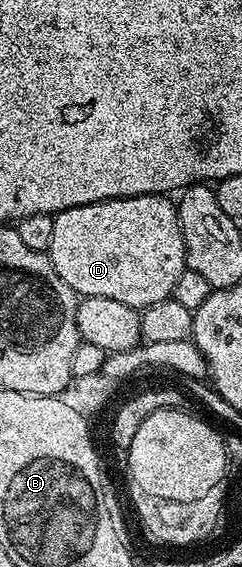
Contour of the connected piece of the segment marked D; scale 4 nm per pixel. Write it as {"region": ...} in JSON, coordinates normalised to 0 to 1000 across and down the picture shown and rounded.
{"region":[[[657,342],[649,346],[533,346],[529,349],[496,349],[492,353],[380,356],[364,363],[314,363],[310,367],[285,367],[281,370],[236,376],[223,381],[215,434],[198,450],[215,469],[231,476],[231,483],[248,483],[248,490],[264,490],[264,497],[281,497],[281,504],[298,504],[298,511],[318,515],[326,524],[393,522],[397,526],[467,526],[479,533],[512,533],[512,540],[574,547],[628,540],[645,533],[678,533],[682,529],[707,527],[719,520],[727,496],[740,494],[752,478],[773,473],[769,436],[760,434],[760,420],[744,406],[744,392],[736,390],[736,363],[686,342]]]}

